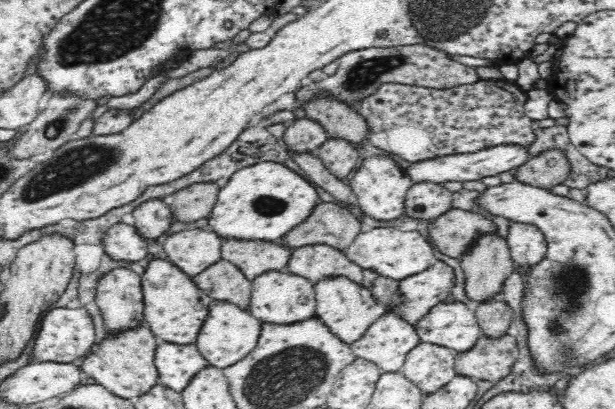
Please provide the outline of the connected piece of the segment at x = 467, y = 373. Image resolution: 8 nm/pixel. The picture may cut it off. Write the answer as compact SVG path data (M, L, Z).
M506 333L504 337L482 334L470 351L457 353L455 372L464 377L498 383L512 371L516 359L518 346L510 334Z

